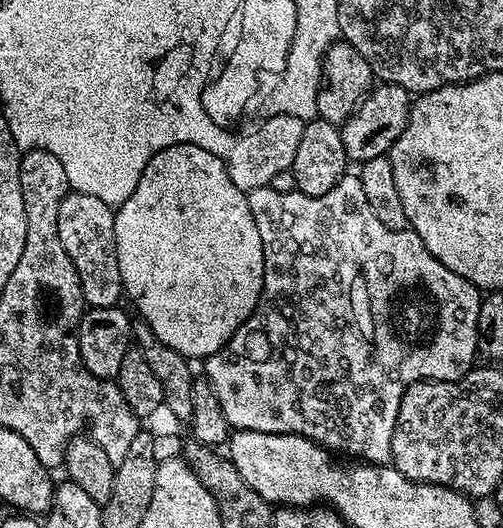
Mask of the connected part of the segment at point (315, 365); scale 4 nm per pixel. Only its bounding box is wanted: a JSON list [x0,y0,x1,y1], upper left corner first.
[205,175,482,465]

